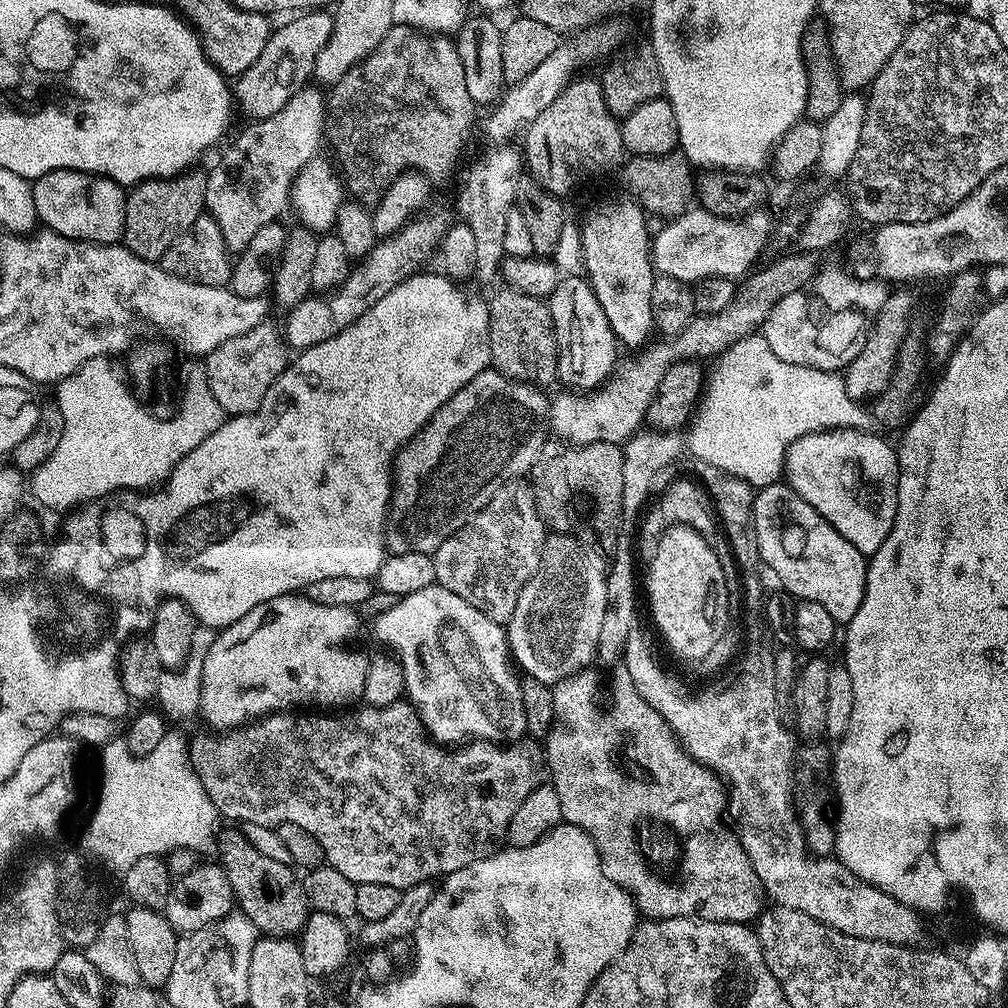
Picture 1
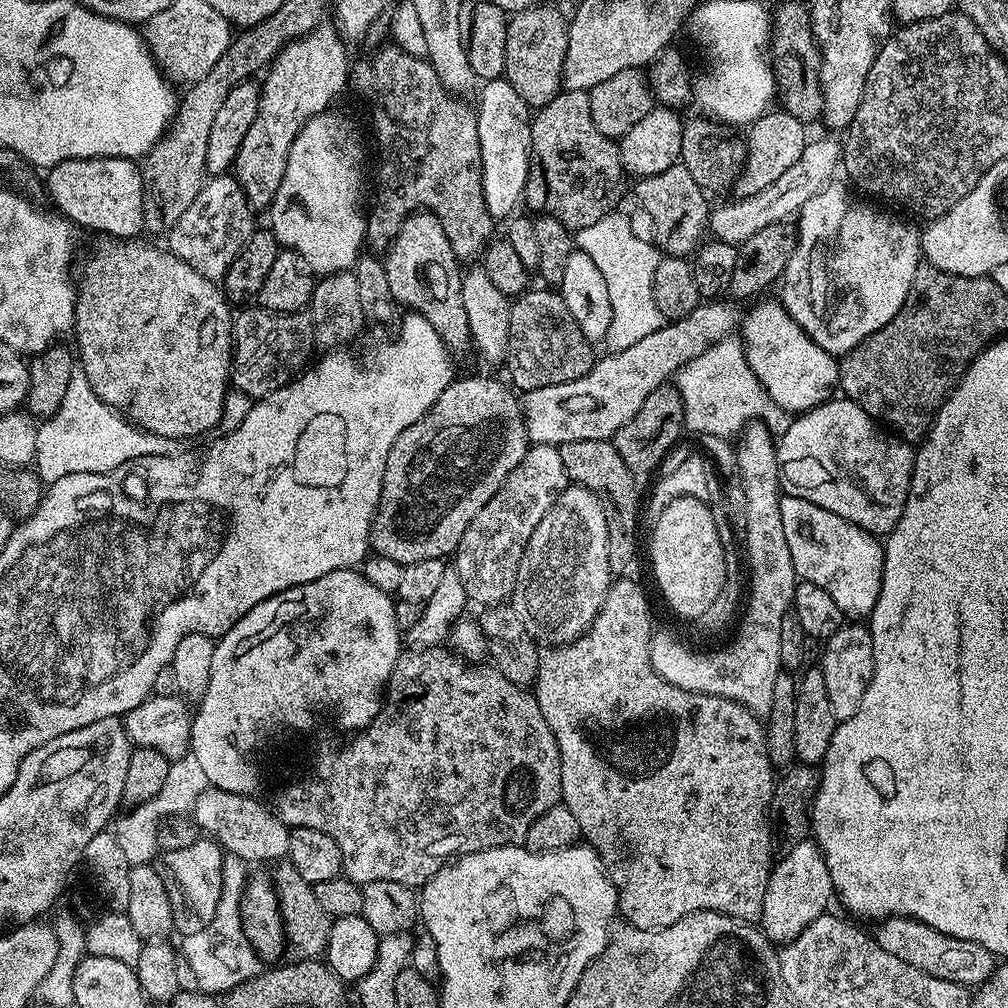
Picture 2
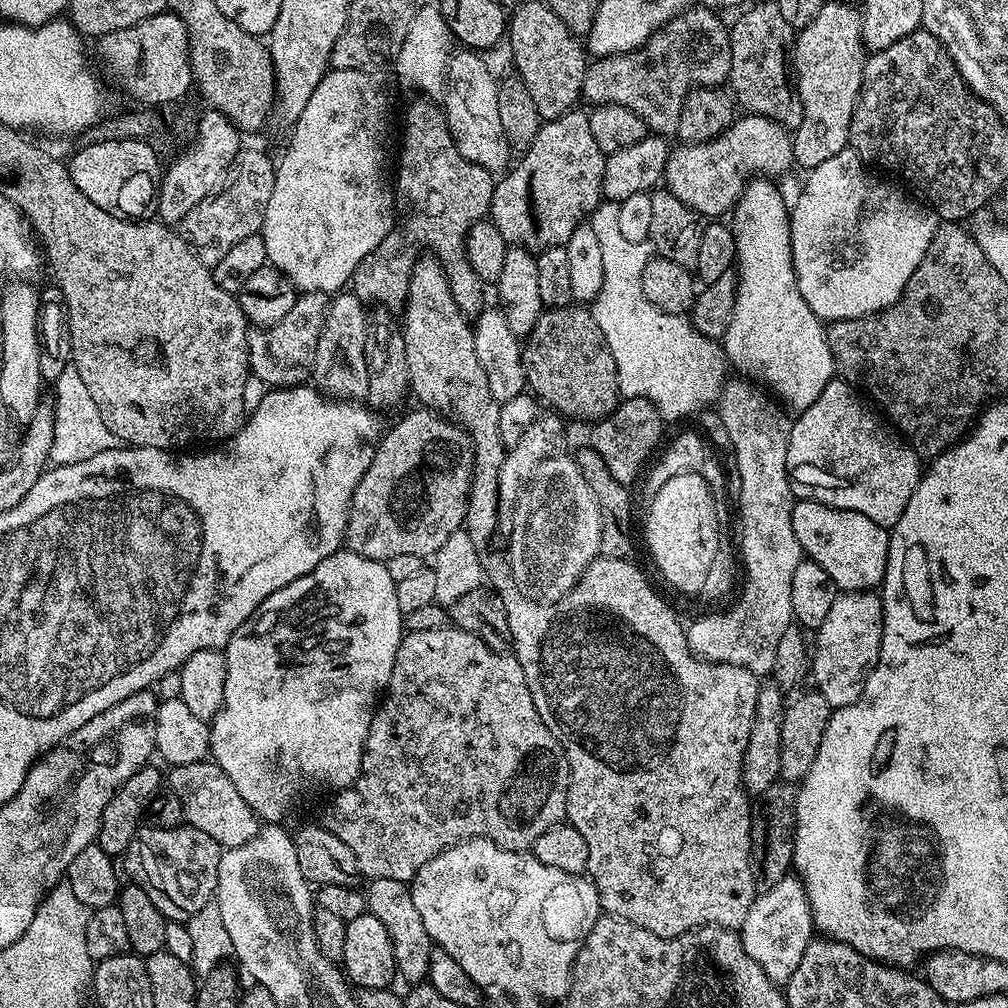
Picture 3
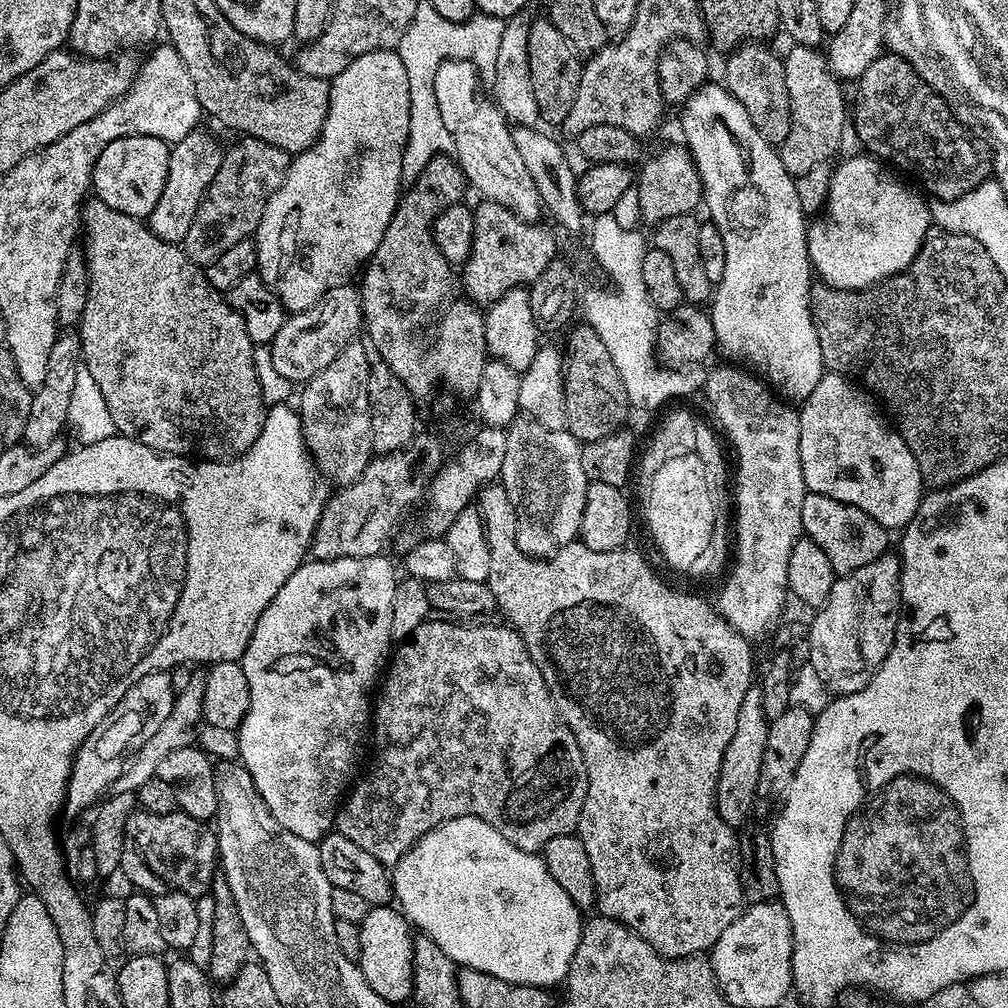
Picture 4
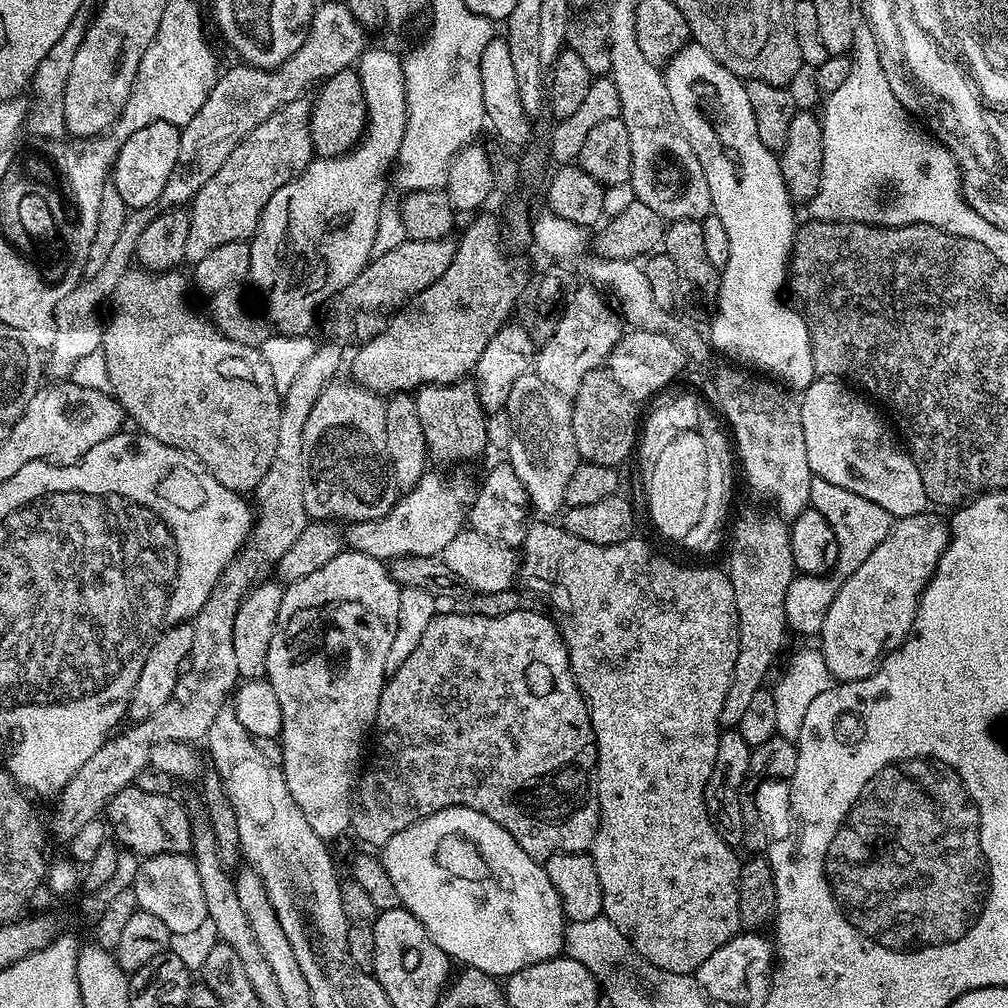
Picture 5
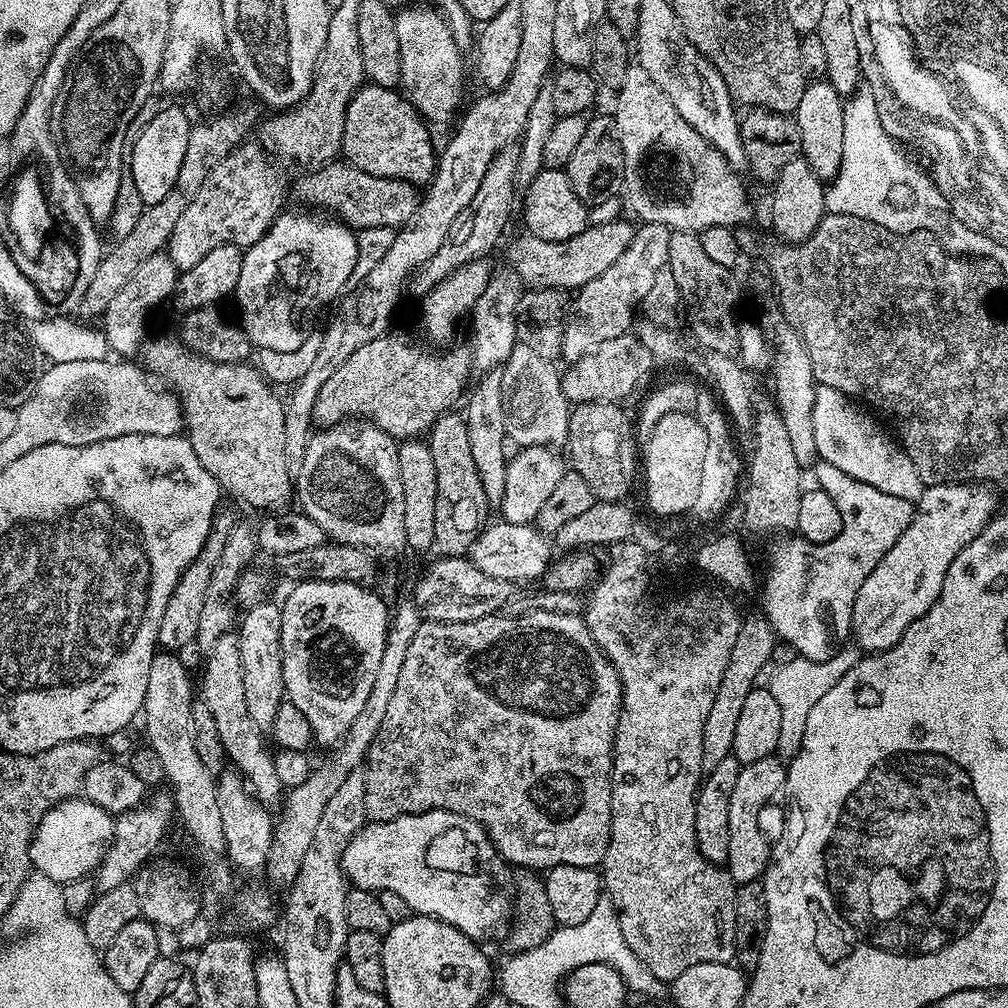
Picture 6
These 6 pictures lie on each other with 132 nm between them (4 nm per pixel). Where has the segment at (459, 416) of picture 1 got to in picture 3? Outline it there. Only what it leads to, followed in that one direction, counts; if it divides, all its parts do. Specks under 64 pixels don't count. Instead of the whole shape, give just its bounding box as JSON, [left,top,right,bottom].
[344,410,474,562]

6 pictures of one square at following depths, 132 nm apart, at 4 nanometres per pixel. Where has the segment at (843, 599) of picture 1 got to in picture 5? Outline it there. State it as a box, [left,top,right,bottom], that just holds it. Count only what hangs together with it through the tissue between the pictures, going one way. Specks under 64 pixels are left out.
[786,476,894,637]

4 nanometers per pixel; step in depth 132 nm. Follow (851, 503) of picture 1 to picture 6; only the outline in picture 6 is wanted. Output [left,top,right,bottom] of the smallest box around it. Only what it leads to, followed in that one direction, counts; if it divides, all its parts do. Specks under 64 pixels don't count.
[814,384,926,502]

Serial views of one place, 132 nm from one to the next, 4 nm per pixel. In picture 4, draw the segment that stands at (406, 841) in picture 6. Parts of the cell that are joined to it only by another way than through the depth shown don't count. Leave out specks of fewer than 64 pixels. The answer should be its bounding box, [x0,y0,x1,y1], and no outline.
[390,816,584,990]

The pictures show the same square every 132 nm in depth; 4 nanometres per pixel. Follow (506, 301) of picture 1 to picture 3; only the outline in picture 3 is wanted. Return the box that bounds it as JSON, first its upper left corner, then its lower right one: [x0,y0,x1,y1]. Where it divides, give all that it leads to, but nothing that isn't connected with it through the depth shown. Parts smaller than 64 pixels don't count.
[522,307,616,422]

